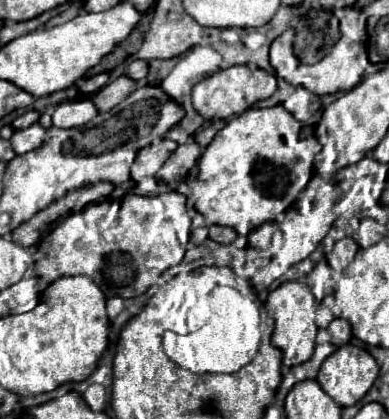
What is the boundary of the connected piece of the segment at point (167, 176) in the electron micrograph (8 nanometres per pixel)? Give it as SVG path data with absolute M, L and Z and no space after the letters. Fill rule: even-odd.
M197 143L179 145L169 155L169 159L163 163L163 167L157 171L157 179L163 181L163 183L171 183L171 181L183 179L191 171L191 167L195 165L199 153L201 153L201 149L199 149Z

